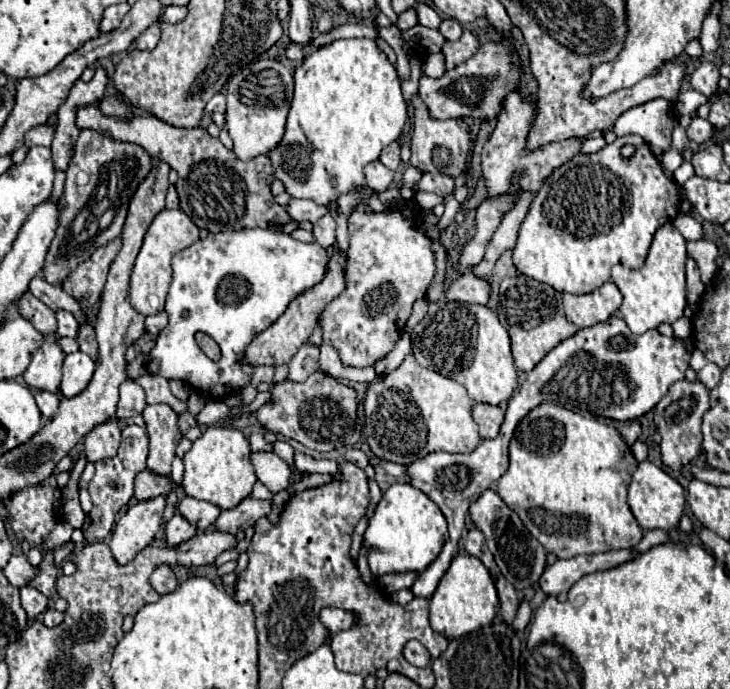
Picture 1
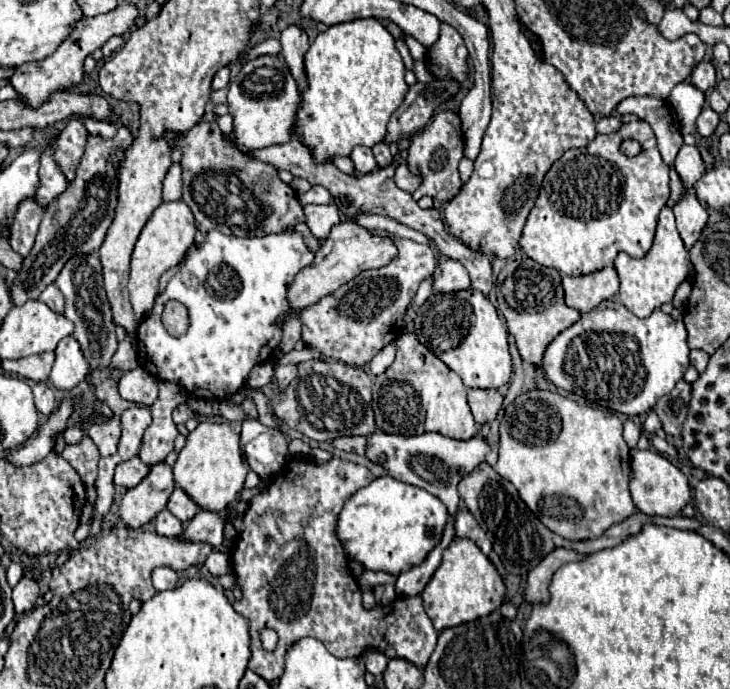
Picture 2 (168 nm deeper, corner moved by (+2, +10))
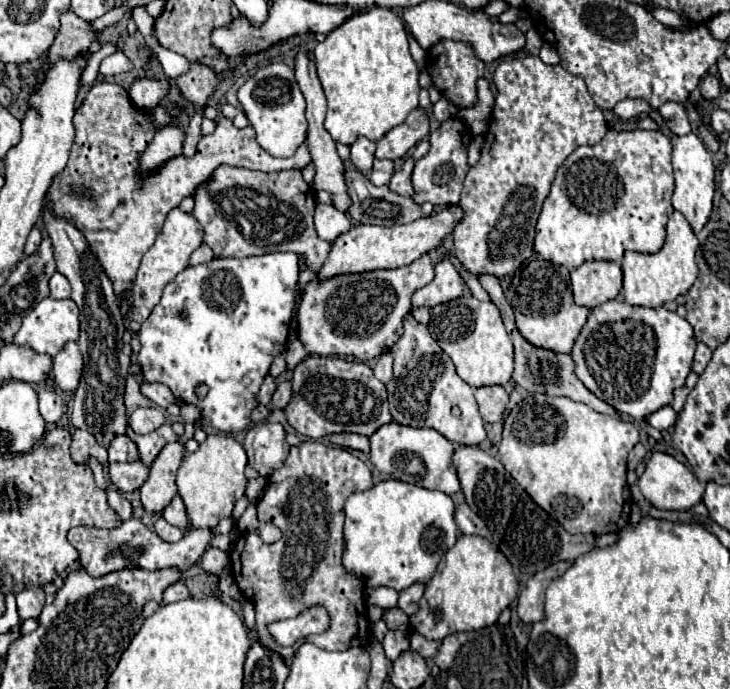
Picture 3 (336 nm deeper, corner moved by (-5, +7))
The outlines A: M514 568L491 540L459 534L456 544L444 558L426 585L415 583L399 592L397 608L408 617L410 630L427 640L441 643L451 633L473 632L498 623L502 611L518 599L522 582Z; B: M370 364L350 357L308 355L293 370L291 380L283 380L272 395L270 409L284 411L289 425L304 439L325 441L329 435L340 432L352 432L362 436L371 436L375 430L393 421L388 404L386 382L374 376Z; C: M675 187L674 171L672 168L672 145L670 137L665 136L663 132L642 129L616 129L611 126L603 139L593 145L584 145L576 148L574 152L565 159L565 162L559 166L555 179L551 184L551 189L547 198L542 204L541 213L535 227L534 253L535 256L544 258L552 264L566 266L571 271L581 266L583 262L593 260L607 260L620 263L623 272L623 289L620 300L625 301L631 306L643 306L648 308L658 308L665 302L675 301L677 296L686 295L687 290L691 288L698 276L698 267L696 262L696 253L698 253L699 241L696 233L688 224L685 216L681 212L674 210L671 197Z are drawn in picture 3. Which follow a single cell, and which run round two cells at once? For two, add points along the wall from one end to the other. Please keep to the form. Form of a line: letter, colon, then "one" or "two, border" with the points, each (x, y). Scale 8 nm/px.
A: two, border (424, 585), (418, 602), (418, 609), (409, 617)
B: two, border (290, 380), (291, 394), (284, 410)
C: two, border (674, 211), (668, 216), (665, 239), (657, 251), (643, 253), (628, 249), (621, 263)

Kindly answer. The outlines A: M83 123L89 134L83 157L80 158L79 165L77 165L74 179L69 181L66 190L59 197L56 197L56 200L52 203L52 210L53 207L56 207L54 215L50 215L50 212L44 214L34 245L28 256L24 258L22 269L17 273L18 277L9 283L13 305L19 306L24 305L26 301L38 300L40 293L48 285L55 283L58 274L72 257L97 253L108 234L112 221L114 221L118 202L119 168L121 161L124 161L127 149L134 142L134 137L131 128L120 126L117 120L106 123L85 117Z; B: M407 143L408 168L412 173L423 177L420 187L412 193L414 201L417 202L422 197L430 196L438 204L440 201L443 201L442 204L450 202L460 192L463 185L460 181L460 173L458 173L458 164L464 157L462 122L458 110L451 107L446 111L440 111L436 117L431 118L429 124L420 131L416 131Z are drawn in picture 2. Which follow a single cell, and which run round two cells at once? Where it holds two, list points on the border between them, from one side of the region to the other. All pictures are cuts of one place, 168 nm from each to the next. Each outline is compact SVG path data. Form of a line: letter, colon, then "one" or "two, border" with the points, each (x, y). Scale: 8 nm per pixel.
A: two, border (119, 125), (116, 132), (109, 138), (99, 134), (89, 135)
B: one

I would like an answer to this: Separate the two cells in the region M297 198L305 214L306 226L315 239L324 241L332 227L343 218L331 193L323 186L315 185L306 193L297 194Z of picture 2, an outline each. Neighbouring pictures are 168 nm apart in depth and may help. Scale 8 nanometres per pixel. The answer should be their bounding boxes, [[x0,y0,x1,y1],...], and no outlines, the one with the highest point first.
[[297,185,333,208],[303,200,342,242]]

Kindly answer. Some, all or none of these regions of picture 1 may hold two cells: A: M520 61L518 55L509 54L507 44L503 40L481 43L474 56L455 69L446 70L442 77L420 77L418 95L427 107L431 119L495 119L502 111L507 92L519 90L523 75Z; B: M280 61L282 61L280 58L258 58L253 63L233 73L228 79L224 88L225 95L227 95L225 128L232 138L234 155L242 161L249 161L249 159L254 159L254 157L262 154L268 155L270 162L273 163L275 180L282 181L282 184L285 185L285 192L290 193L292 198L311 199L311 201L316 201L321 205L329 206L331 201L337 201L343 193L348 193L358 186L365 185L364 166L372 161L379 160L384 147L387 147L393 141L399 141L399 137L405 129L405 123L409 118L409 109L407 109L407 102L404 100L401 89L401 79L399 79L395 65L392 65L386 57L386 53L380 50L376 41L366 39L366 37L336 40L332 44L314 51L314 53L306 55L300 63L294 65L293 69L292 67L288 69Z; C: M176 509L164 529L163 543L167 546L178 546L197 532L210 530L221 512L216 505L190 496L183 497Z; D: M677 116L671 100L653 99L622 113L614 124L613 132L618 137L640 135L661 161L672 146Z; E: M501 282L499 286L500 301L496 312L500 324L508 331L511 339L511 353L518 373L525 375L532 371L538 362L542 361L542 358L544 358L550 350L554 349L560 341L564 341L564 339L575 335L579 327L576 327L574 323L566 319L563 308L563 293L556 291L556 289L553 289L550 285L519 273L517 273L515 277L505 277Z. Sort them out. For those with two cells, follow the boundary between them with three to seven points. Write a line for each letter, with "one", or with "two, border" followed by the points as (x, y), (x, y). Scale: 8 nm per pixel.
A: one
B: two, border (293, 68), (293, 94), (286, 116), (284, 131), (277, 144), (268, 154)
C: two, border (177, 513), (188, 522), (197, 531)
D: one
E: one

